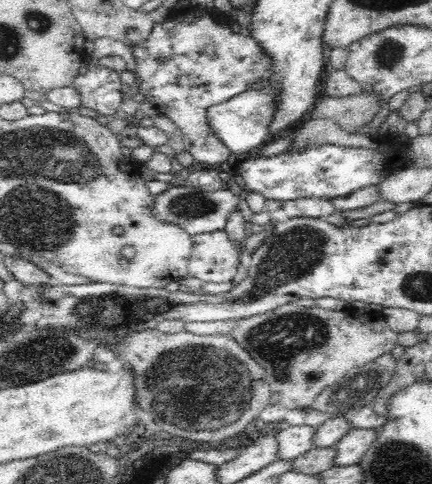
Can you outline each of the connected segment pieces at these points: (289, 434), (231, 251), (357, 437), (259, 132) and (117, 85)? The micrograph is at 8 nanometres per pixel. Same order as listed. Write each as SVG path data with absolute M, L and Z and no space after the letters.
M305 424L280 430L275 434L278 441L278 457L281 460L293 460L302 456L304 452L313 448L314 434L316 430Z
M225 230L209 232L193 236L193 247L188 261L188 273L204 282L232 282L239 265L239 256L244 251L244 245L236 245L228 239Z
M352 428L335 445L334 467L353 466L359 463L368 447L376 442L376 436L378 436L378 430Z
M274 85L262 89L248 89L223 104L216 104L208 108L206 111L207 123L232 154L244 154L251 148L260 146L268 137L267 130L274 118L278 96L280 96L278 87L274 87Z
M100 64L89 66L85 74L79 74L74 78L72 87L81 95L81 106L92 108L96 112L112 118L113 114L120 108L120 104L125 99L122 95L122 86L120 80L120 71L108 69Z

